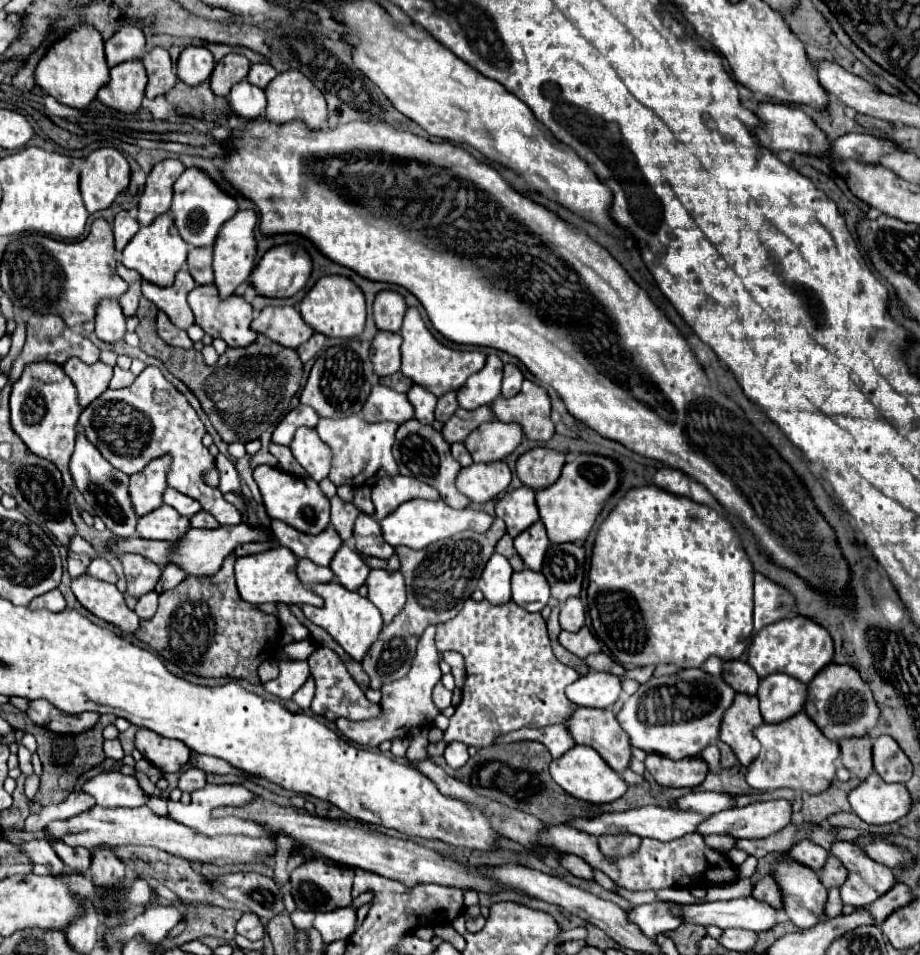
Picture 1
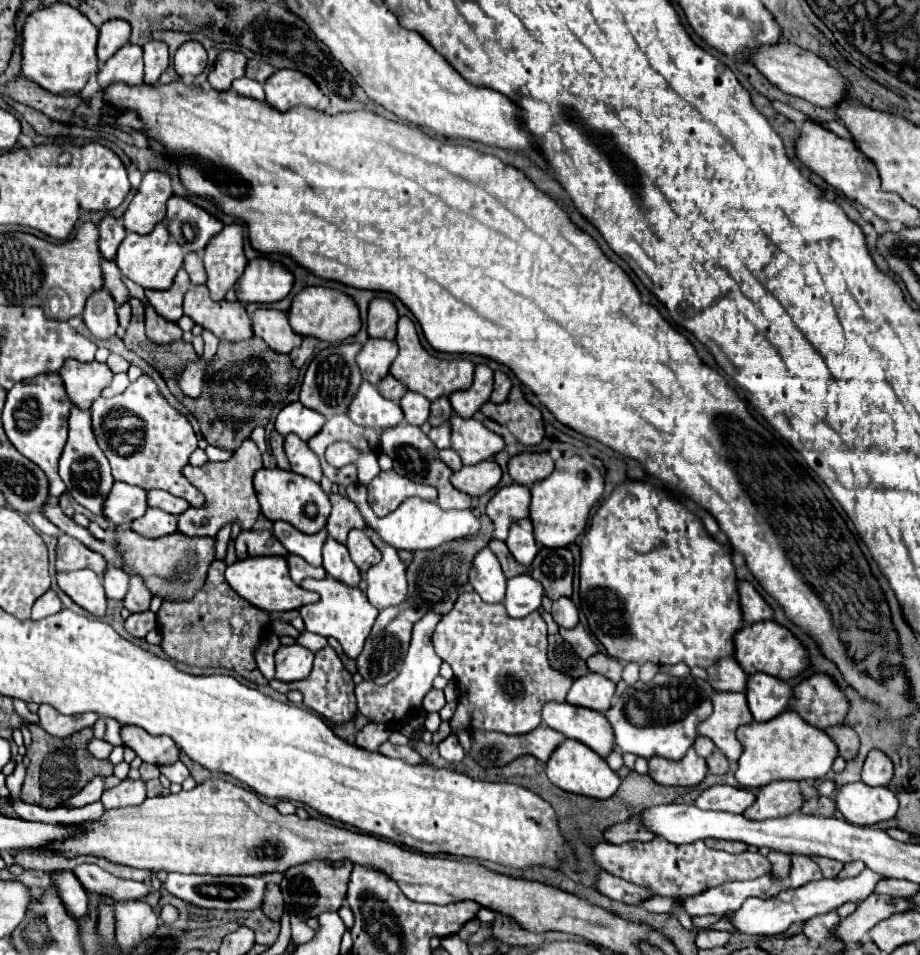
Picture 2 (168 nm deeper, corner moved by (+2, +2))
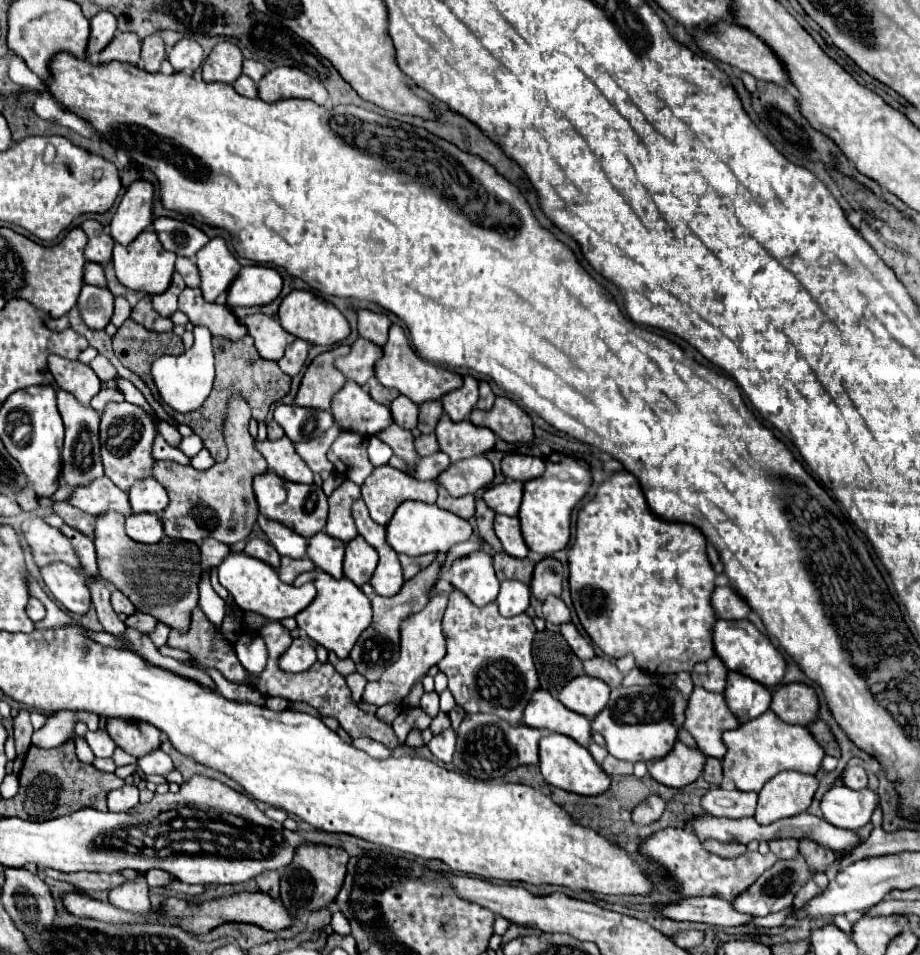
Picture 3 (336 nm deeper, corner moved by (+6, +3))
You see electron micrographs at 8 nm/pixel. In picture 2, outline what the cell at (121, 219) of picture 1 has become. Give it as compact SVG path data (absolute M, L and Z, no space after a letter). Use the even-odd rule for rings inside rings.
M106 215L98 223L98 231L100 231L100 241L98 241L100 253L104 255L104 259L114 259L118 245L126 237L126 231L124 231L122 223L118 219L114 219L112 215Z

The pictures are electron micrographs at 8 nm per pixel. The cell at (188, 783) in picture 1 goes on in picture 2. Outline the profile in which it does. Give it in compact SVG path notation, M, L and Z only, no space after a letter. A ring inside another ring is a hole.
M176 761L170 765L160 765L160 773L166 775L170 779L170 783L182 783L190 775L190 771L186 769L186 765L182 761Z

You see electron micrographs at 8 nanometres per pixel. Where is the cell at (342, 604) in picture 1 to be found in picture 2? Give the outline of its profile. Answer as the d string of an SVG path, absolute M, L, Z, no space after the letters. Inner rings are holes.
M326 575L324 579L304 579L300 583L304 589L308 591L316 591L320 595L320 601L318 603L312 603L312 605L304 605L300 609L300 617L304 619L306 623L306 631L310 633L318 633L318 635L324 635L324 637L334 637L340 641L344 653L350 657L350 659L356 659L364 647L364 641L376 621L376 615L378 615L378 609L368 601L366 593L360 591L358 587L348 587L340 581L336 581L334 577Z

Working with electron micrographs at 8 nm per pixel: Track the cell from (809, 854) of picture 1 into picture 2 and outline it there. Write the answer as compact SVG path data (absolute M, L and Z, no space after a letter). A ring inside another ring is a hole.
M794 855L792 857L792 871L790 871L790 887L802 887L810 881L822 879L820 867L806 855Z

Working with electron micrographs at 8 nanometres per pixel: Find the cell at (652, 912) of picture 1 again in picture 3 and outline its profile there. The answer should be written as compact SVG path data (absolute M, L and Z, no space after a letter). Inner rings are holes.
M794 858L794 860L778 860L772 868L768 868L752 886L750 890L744 890L744 894L740 894L740 898L732 900L734 910L744 912L744 914L752 914L752 916L768 916L772 912L780 912L788 906L792 906L794 894L798 892L798 888L812 876L814 868L810 868L804 858Z

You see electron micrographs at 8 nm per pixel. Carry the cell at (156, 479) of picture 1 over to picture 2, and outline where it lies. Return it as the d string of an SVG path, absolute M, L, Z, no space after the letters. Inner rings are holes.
M116 481L104 501L102 513L112 525L130 525L134 519L146 513L148 505L144 503L144 499L146 491L140 491L140 487L128 487L126 483Z

